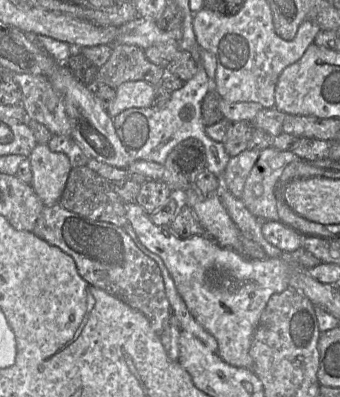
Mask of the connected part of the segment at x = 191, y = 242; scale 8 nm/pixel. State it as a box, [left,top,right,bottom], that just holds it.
[125,202,290,370]

